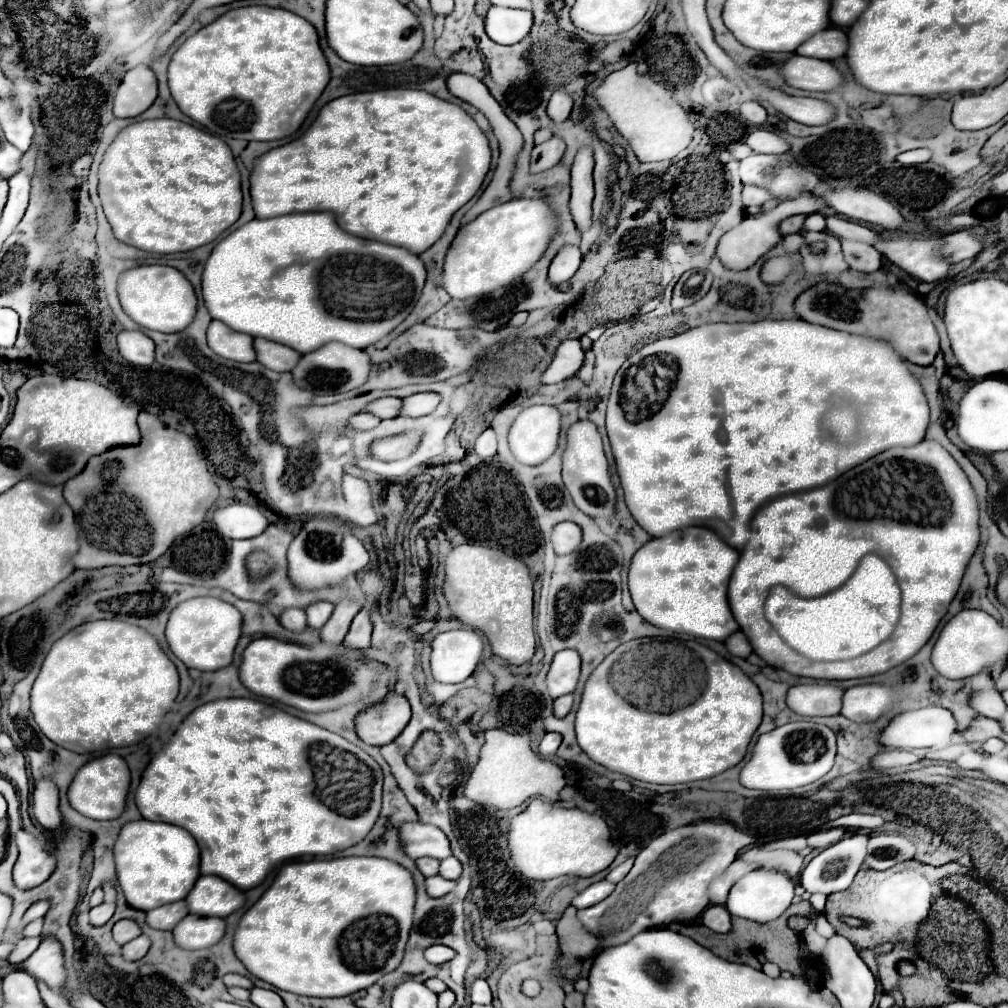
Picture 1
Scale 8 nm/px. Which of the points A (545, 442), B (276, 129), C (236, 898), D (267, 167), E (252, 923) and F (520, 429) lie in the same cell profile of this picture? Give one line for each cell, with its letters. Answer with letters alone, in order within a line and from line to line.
A F
B
C
D
E

